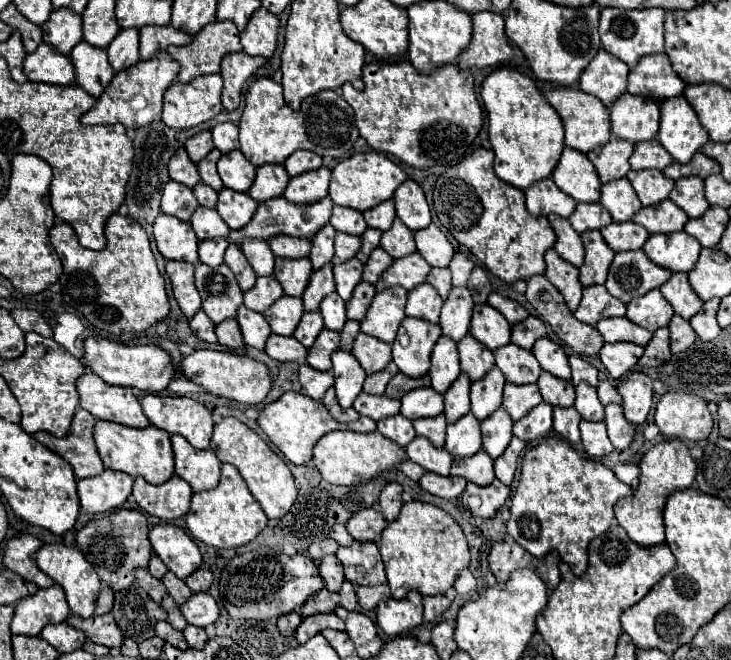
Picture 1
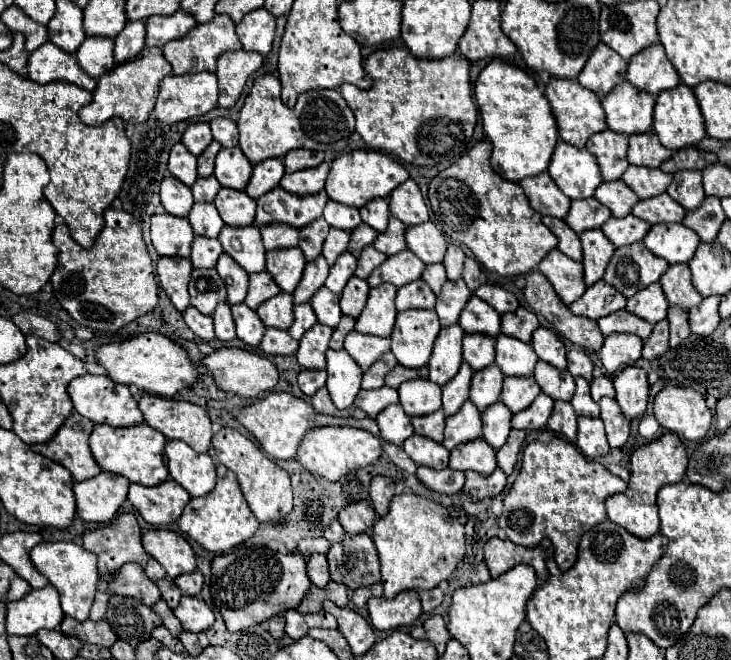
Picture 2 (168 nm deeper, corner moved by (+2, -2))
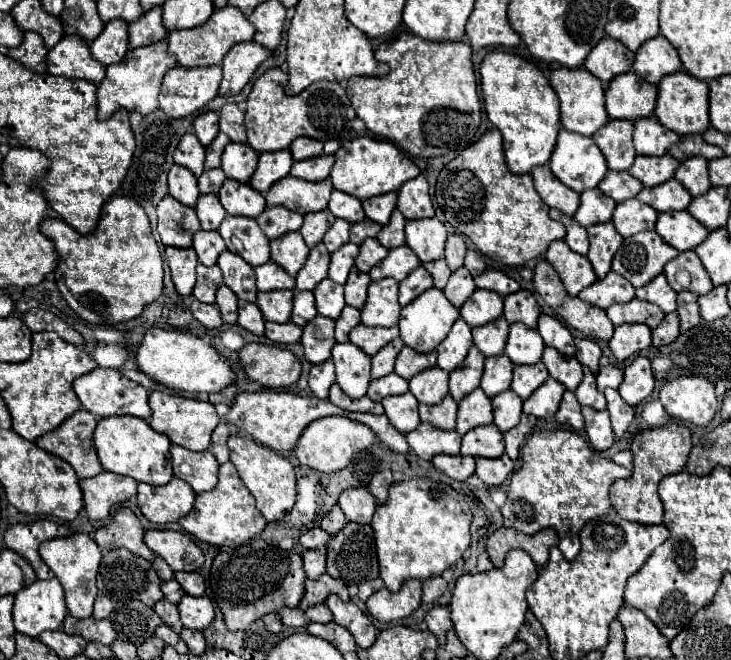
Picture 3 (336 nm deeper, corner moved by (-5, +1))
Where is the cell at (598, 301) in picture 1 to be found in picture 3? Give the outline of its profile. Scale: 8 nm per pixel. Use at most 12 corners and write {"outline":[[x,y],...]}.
{"outline":[[620,274],[584,288],[578,298],[598,308],[626,304],[634,286]]}

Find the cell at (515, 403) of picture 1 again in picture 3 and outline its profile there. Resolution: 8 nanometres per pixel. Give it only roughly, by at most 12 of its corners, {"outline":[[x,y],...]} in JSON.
{"outline":[[542,362],[514,366],[512,390],[526,400],[548,380]]}

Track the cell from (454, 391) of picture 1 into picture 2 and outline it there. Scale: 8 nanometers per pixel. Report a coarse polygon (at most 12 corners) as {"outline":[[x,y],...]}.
{"outline":[[461,363],[459,373],[441,387],[443,411],[453,415],[469,399],[473,369]]}

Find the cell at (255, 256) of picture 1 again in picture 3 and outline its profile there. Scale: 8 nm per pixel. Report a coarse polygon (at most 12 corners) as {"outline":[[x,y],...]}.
{"outline":[[228,216],[218,228],[228,250],[250,266],[270,262],[256,220]]}

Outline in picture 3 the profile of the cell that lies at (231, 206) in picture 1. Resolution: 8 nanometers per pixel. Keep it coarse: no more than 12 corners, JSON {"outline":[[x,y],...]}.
{"outline":[[224,180],[218,198],[230,216],[258,218],[264,196]]}

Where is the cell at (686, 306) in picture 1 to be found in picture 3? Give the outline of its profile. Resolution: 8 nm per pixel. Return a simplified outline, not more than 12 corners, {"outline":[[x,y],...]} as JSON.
{"outline":[[694,250],[664,268],[676,292],[704,296],[714,288]]}

